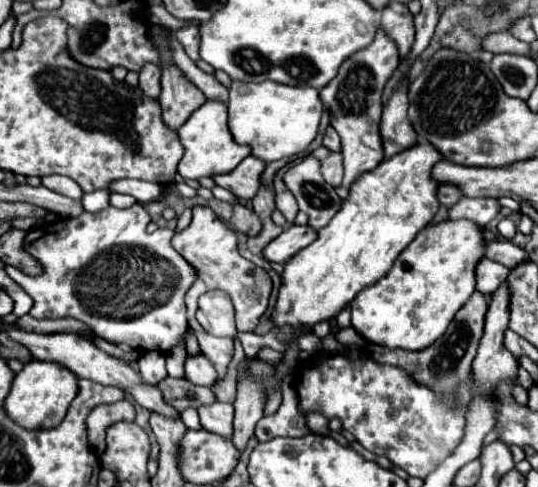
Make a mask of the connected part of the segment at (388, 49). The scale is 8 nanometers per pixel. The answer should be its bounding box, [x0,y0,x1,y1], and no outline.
[319,29,399,199]

